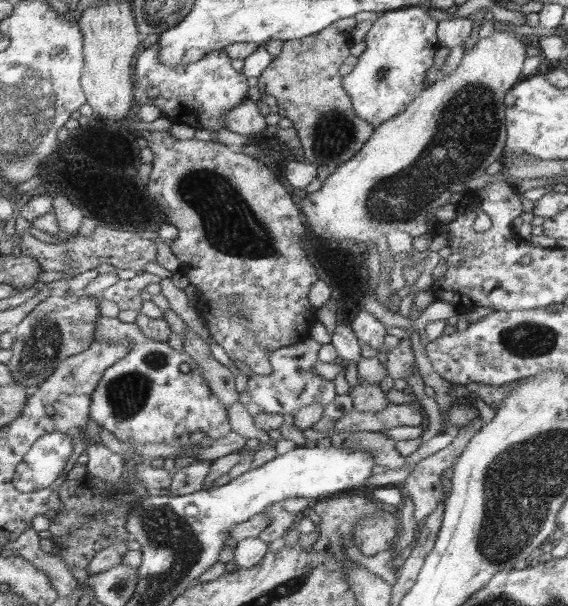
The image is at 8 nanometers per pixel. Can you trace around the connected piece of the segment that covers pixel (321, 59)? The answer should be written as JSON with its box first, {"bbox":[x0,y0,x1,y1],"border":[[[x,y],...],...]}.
{"bbox":[257,17,374,171],"border":[[[348,17],[308,38],[285,41],[281,53],[272,58],[272,62],[258,77],[257,89],[262,94],[273,95],[279,107],[277,113],[293,122],[307,161],[317,167],[327,166],[332,171],[355,157],[374,132],[371,123],[367,123],[356,114],[355,107],[352,106],[352,98],[343,86],[343,75],[339,73],[339,68],[347,59],[347,55],[350,55],[349,35],[355,25],[357,25],[355,18]]]}

